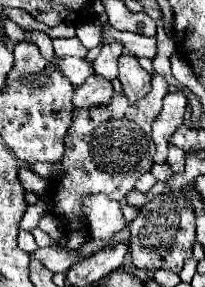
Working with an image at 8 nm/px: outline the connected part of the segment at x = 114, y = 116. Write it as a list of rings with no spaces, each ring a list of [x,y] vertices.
[[[152,75],[150,83],[150,93],[136,103],[130,103],[124,93],[114,93],[104,107],[90,107],[88,111],[74,109],[72,127],[64,139],[64,159],[60,161],[64,171],[52,191],[52,211],[70,231],[88,233],[84,199],[104,193],[110,199],[120,201],[134,189],[136,181],[152,169],[152,157],[156,153],[152,121],[160,113],[168,81],[162,75]]]

